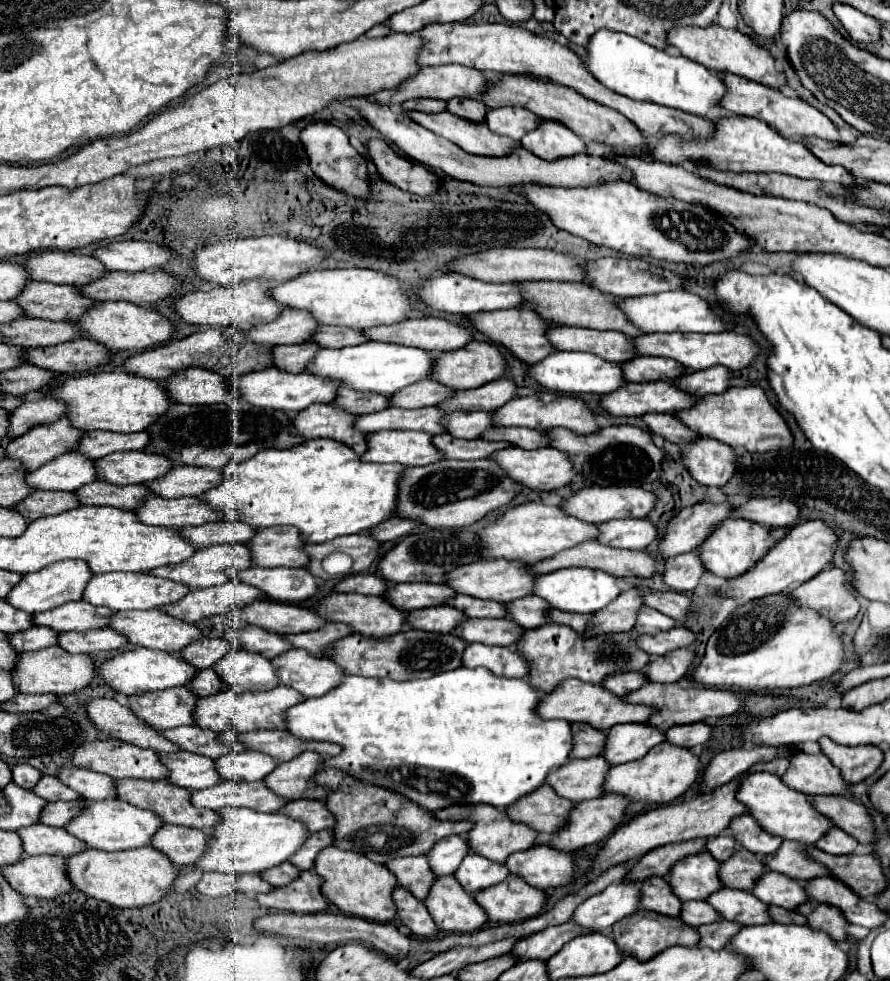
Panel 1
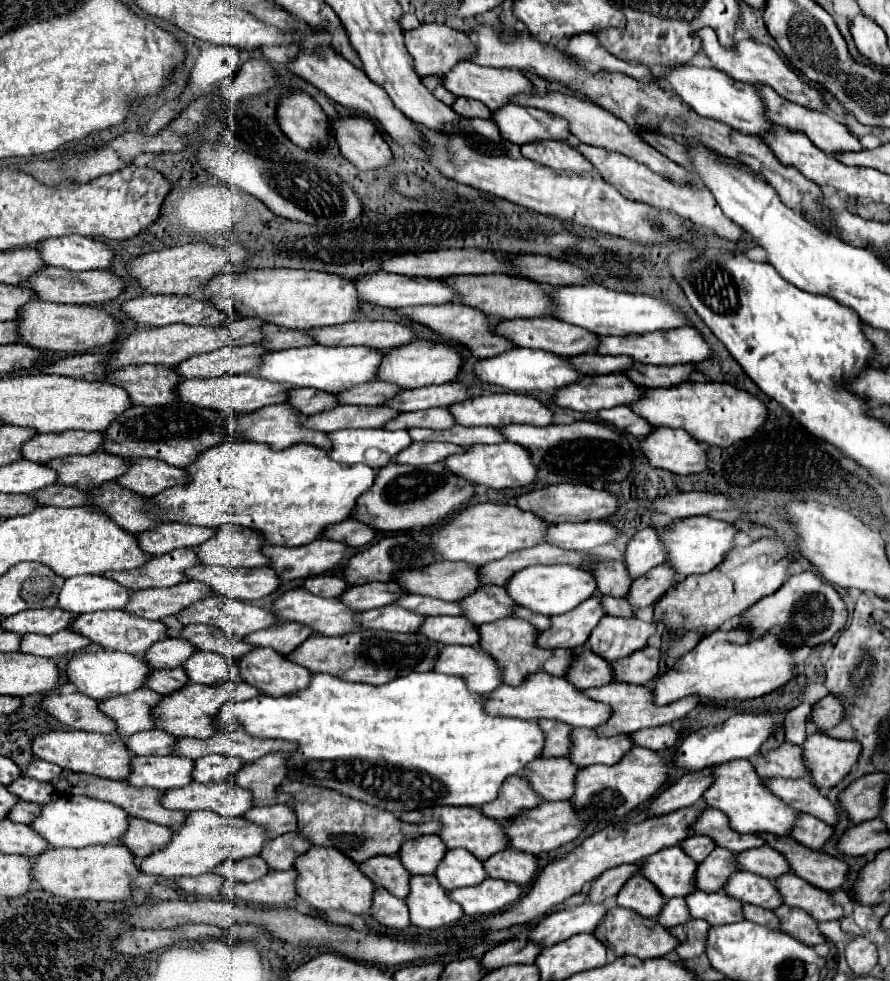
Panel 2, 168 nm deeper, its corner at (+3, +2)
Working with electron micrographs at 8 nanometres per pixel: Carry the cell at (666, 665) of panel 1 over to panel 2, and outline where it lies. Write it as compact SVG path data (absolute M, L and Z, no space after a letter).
M645 647L641 651L635 651L631 657L613 661L611 665L617 681L647 685L655 677L659 677L659 661L661 661L661 649Z

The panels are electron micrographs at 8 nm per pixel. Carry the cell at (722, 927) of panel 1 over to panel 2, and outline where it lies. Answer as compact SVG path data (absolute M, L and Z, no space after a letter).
M691 919L689 923L671 929L681 939L679 949L675 949L675 957L681 961L687 961L687 959L703 955L709 929L711 929L711 925L707 925L707 921L703 921L703 919Z

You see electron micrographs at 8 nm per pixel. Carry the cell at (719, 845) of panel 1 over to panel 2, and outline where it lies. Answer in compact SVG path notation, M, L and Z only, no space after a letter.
M691 835L691 837L687 837L687 841L681 843L681 847L685 849L685 853L689 853L691 859L695 859L697 863L701 863L717 845L715 845L715 841L711 841L711 837Z

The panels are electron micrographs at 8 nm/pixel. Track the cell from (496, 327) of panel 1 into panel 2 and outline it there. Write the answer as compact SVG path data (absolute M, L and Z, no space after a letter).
M447 303L447 305L419 305L419 307L407 307L407 309L399 309L401 315L413 319L413 321L419 321L423 325L427 325L429 329L433 329L435 333L441 333L445 335L447 339L451 341L457 341L461 345L465 345L475 357L481 357L481 359L487 359L487 357L495 357L499 353L505 353L507 349L513 349L515 345L511 345L507 341L507 337L499 337L495 333L495 323L497 319L485 315L483 311L477 311L473 307L467 307L467 305L461 305L461 303Z

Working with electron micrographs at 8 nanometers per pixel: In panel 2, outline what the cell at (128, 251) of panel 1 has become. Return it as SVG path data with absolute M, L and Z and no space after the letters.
M81 235L47 239L41 241L37 249L47 265L65 267L73 271L107 269L115 261L111 245Z

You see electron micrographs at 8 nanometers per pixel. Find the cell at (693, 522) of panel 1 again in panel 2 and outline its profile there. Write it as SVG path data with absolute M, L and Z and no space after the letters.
M647 527L635 533L635 537L627 545L625 561L627 561L627 571L633 579L643 577L649 569L667 561L665 545L659 539L655 527Z

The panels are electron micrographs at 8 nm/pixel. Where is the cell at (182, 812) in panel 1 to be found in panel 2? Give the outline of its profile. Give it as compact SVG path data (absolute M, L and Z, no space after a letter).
M65 771L63 777L59 781L53 781L53 785L57 787L57 791L61 793L69 793L69 795L87 795L93 799L101 799L101 801L109 801L115 803L119 807L123 807L131 817L141 817L159 825L167 825L171 829L175 829L175 825L183 823L183 817L187 817L187 813L183 811L173 811L173 809L163 809L159 805L159 789L135 789L133 785L127 785L127 781L113 781L113 779L101 779L95 775L83 775L83 773L73 773L73 771Z

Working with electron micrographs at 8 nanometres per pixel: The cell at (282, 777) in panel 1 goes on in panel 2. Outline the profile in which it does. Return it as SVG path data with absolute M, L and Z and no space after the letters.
M269 753L253 763L247 763L243 769L235 771L231 777L233 783L253 791L253 803L257 807L275 805L275 803L291 803L293 797L289 793L277 791L277 787L287 779L287 755L285 753Z

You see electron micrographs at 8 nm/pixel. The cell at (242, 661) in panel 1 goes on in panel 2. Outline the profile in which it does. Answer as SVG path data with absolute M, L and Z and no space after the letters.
M197 651L185 665L183 669L187 671L189 679L193 683L203 683L203 685L219 685L223 681L241 681L239 677L239 667L227 659L219 657L217 653L207 653L207 651Z

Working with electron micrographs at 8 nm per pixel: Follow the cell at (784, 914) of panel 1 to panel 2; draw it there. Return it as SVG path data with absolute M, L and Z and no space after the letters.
M743 905L743 913L753 923L765 925L769 929L779 929L779 919L769 909L763 909L763 907L757 907L757 905Z

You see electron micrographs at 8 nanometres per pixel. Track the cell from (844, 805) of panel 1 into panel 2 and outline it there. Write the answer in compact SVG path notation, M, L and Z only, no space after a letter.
M777 777L777 779L765 779L765 783L773 793L777 793L777 797L781 797L793 809L797 809L801 813L809 813L809 815L825 821L831 827L835 827L839 823L837 807L829 801L829 797L825 793L821 793L821 789L815 789L815 785L811 785L811 779Z

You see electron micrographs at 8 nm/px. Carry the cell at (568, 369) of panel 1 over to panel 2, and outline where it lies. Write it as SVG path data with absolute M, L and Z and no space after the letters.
M511 349L503 355L483 359L475 367L475 375L487 383L495 383L499 387L505 387L509 391L525 393L525 391L557 391L567 385L573 385L575 381L581 381L581 373L571 365L567 357L559 357L555 353L537 351L537 349Z

